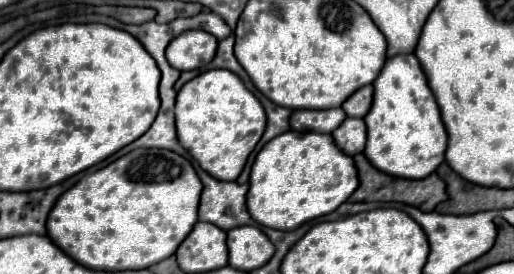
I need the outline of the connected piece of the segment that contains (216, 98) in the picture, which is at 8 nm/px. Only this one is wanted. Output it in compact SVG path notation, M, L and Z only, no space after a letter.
M206 70L186 82L176 98L176 134L180 146L214 178L234 180L242 172L250 152L266 126L266 114L258 98L230 70Z

